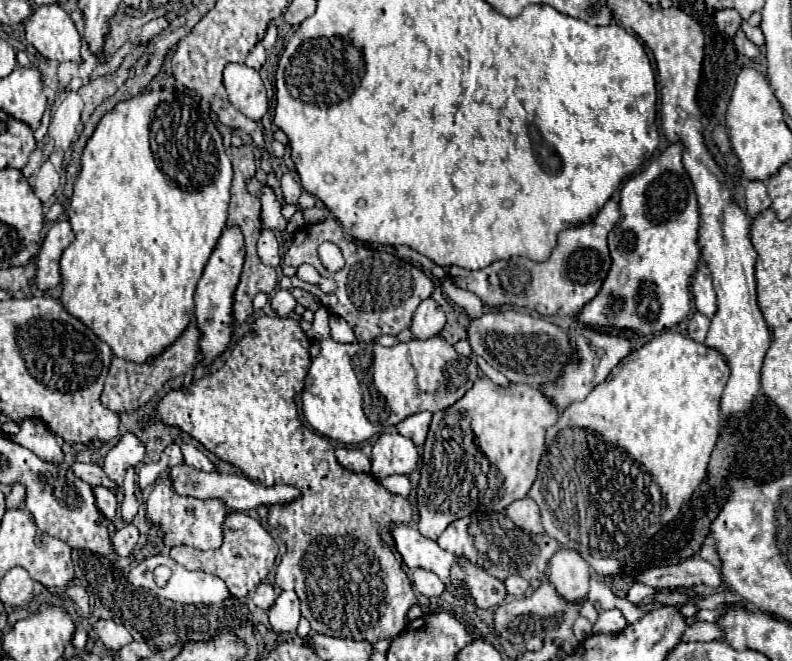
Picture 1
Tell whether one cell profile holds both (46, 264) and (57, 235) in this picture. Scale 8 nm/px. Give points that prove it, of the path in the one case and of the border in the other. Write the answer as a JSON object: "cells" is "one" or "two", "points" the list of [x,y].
{"cells":"one","points":[[51,248]]}

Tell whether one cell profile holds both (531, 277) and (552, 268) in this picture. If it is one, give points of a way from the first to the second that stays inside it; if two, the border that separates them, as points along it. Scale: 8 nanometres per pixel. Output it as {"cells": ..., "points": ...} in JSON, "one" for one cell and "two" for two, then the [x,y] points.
{"cells":"one","points":[[542,274]]}

